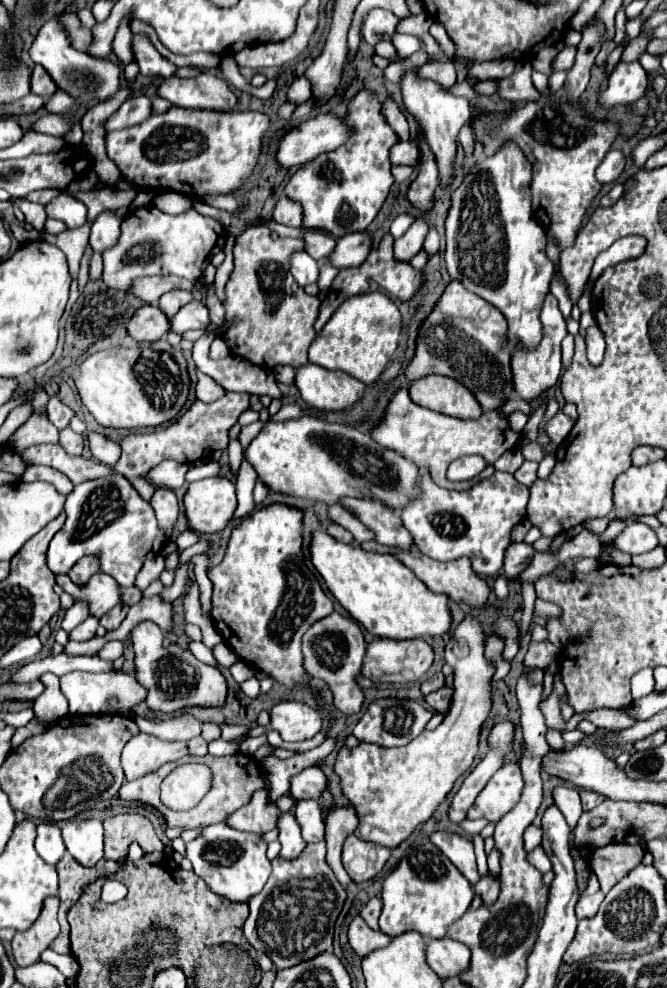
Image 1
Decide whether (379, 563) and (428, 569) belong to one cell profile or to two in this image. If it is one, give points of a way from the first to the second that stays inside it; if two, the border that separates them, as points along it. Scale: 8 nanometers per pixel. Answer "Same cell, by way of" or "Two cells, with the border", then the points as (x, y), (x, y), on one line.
Two cells, with the border (332, 536), (339, 541), (367, 551), (393, 554), (400, 562), (408, 566), (418, 578), (421, 578), (422, 582), (432, 592), (447, 594), (451, 600)

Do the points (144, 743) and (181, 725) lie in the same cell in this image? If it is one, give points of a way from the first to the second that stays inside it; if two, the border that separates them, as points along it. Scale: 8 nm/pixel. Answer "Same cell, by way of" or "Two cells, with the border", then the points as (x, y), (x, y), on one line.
Two cells, with the border (140, 732), (150, 733), (154, 736), (157, 736), (158, 738), (161, 738), (162, 740), (167, 741), (187, 741)

